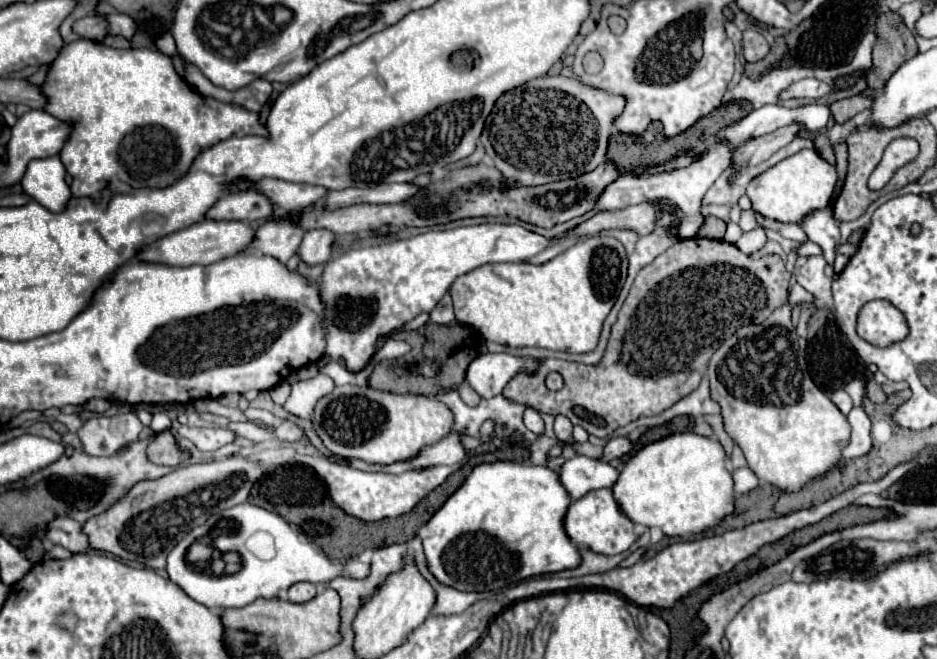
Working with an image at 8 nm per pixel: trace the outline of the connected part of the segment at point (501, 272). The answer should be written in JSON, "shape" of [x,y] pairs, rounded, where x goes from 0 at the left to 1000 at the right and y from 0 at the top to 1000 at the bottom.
{"shape":[[[630,360],[581,402],[566,399],[527,399],[514,402],[485,426],[480,448],[487,484],[502,493],[514,514],[540,527],[581,527],[606,536],[630,536],[640,517],[642,490],[649,481],[657,442],[664,439],[670,411],[670,390],[662,366],[653,360]]]}

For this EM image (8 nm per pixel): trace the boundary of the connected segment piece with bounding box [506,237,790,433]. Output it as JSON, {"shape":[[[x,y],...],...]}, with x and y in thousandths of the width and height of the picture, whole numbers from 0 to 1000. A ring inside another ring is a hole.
{"shape":[[[741,360],[741,363],[726,363],[726,366],[721,366],[715,378],[711,378],[707,387],[702,387],[694,402],[689,402],[689,405],[681,414],[681,420],[679,420],[679,426],[677,426],[677,432],[674,432],[674,439],[672,439],[672,445],[670,445],[670,451],[668,451],[668,460],[664,463],[664,469],[662,469],[662,475],[660,475],[660,487],[657,487],[655,496],[653,496],[653,517],[649,517],[647,536],[645,536],[642,548],[640,548],[636,557],[621,557],[621,551],[610,551],[610,548],[600,548],[600,545],[576,545],[576,557],[574,557],[570,566],[551,566],[551,569],[546,572],[546,578],[542,578],[540,590],[557,590],[557,593],[559,593],[559,615],[566,615],[566,618],[570,618],[570,621],[576,624],[576,627],[587,627],[587,630],[600,627],[600,630],[604,630],[606,636],[610,636],[613,645],[623,645],[623,621],[625,621],[625,624],[630,624],[630,627],[642,633],[642,636],[647,639],[649,657],[653,657],[653,654],[657,654],[660,648],[670,645],[672,639],[679,639],[679,636],[683,636],[683,633],[696,633],[696,630],[707,627],[709,621],[717,618],[721,608],[726,608],[728,602],[732,602],[734,596],[739,596],[741,590],[745,590],[745,581],[747,581],[749,569],[751,569],[753,560],[756,560],[756,548],[758,548],[760,536],[771,524],[773,514],[777,514],[781,505],[785,505],[792,493],[818,487],[818,484],[824,478],[826,469],[835,466],[835,463],[841,457],[841,426],[843,426],[843,414],[839,411],[837,396],[828,393],[828,387],[815,387],[815,390],[803,393],[803,390],[794,387],[788,375],[783,375],[783,372],[779,372],[779,369],[773,369],[773,366],[760,366],[760,363],[747,363],[747,360]],[[587,563],[600,566],[600,572],[602,572],[602,590],[598,590],[598,593],[585,593],[585,590],[583,590],[581,575],[583,575],[583,569],[585,569]]]}

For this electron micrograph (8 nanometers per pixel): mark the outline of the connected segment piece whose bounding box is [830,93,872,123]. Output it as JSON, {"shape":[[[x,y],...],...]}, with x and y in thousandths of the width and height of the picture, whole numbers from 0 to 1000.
{"shape":[[[918,141],[918,144],[914,144],[914,147],[896,150],[896,153],[888,156],[888,159],[886,159],[886,168],[888,168],[890,181],[892,181],[894,187],[899,187],[899,184],[905,184],[907,178],[911,178],[914,171],[926,165],[928,159],[931,159],[931,150],[926,150],[926,147],[922,147],[922,144]]]}

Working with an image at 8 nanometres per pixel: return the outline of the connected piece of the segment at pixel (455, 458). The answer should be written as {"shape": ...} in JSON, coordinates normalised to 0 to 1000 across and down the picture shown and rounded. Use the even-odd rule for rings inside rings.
{"shape":[[[480,657],[478,663],[474,663],[470,672],[455,678],[446,687],[446,693],[438,697],[438,700],[427,700],[427,703],[418,703],[412,709],[406,706],[393,706],[388,700],[380,700],[376,697],[376,709],[384,712],[384,715],[410,715],[410,718],[431,718],[438,715],[440,709],[461,709],[461,706],[489,706],[493,703],[497,693],[493,675],[491,675],[491,660],[489,657]]]}

